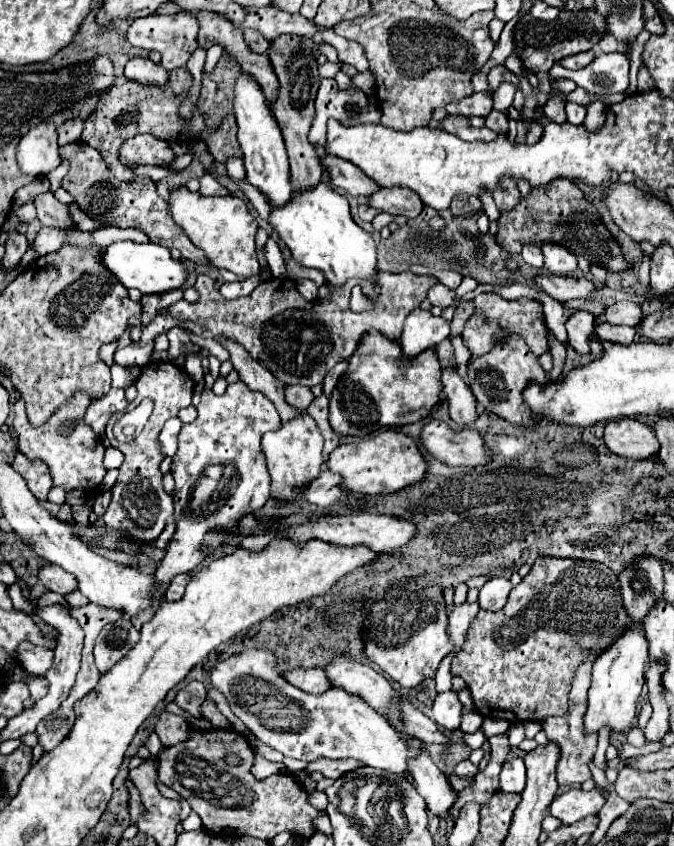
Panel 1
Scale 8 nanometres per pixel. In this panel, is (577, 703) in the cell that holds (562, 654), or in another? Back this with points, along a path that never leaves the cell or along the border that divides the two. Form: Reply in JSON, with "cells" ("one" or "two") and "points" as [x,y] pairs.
{"cells":"two","points":[[562,716],[568,711],[568,696],[574,672],[578,669],[578,664],[585,660]]}

